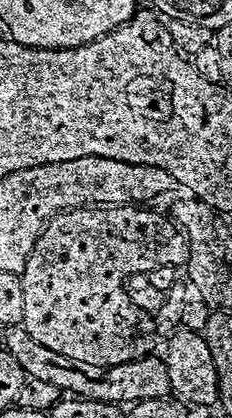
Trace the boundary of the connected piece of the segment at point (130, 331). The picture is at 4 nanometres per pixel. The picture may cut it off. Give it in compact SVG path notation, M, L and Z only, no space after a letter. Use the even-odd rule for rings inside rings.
M136 204L115 205L112 207L86 207L84 209L69 209L65 213L58 213L57 216L50 219L45 224L45 230L39 235L39 239L35 243L35 247L31 251L31 255L27 259L25 269L19 274L23 283L23 327L31 335L31 339L35 339L35 343L41 343L43 347L47 347L50 351L55 351L59 355L63 355L67 359L79 362L80 365L118 365L119 363L127 363L134 361L140 357L148 357L154 352L153 337L155 335L154 318L150 314L145 314L137 310L128 295L125 293L126 281L135 274L146 275L155 270L156 267L175 266L180 268L189 260L189 245L186 243L185 234L181 232L177 226L172 223L170 218L165 217L161 225L169 234L162 241L148 241L147 233L155 233L158 231L158 224L161 217L157 213L152 213L152 208L138 207ZM133 249L143 250L141 253L133 251ZM93 261L101 261L101 265L105 269L93 269Z

